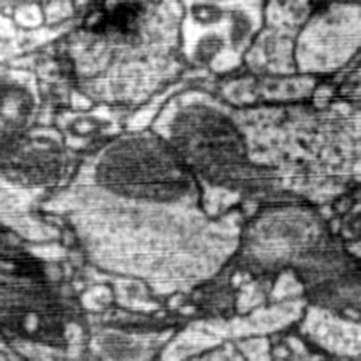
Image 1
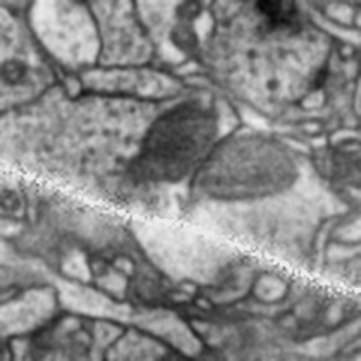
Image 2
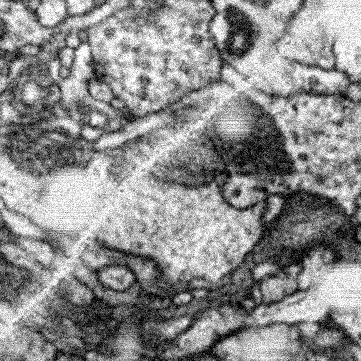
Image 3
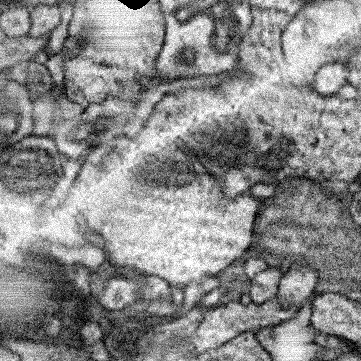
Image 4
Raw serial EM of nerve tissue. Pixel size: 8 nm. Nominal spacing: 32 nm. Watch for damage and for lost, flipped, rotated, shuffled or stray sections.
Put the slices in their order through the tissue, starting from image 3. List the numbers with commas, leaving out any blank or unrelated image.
3, 2, 1, 4

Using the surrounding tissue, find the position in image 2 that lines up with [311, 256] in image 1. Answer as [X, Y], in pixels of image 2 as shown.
[53, 238]

